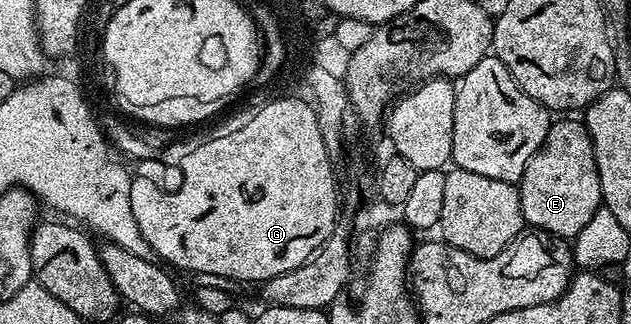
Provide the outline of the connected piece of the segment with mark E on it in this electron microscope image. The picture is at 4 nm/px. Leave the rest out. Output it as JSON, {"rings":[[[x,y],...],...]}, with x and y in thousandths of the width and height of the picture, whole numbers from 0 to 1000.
{"rings":[[[887,364],[875,380],[859,451],[843,478],[821,562],[832,694],[889,735],[911,735],[922,698],[929,698],[929,685],[935,685],[935,673],[941,673],[941,660],[954,636],[949,531],[937,420],[926,377],[906,367],[913,364]]]}

